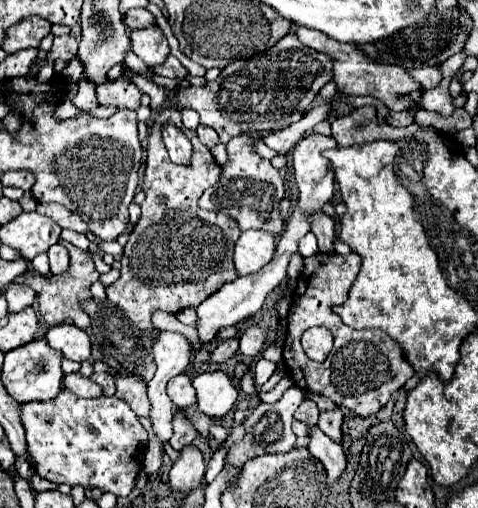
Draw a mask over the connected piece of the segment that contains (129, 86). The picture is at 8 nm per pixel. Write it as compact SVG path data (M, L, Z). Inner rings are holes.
M121 75L115 81L107 81L105 85L97 87L97 99L99 105L105 107L117 105L119 109L137 109L141 91L127 75Z

